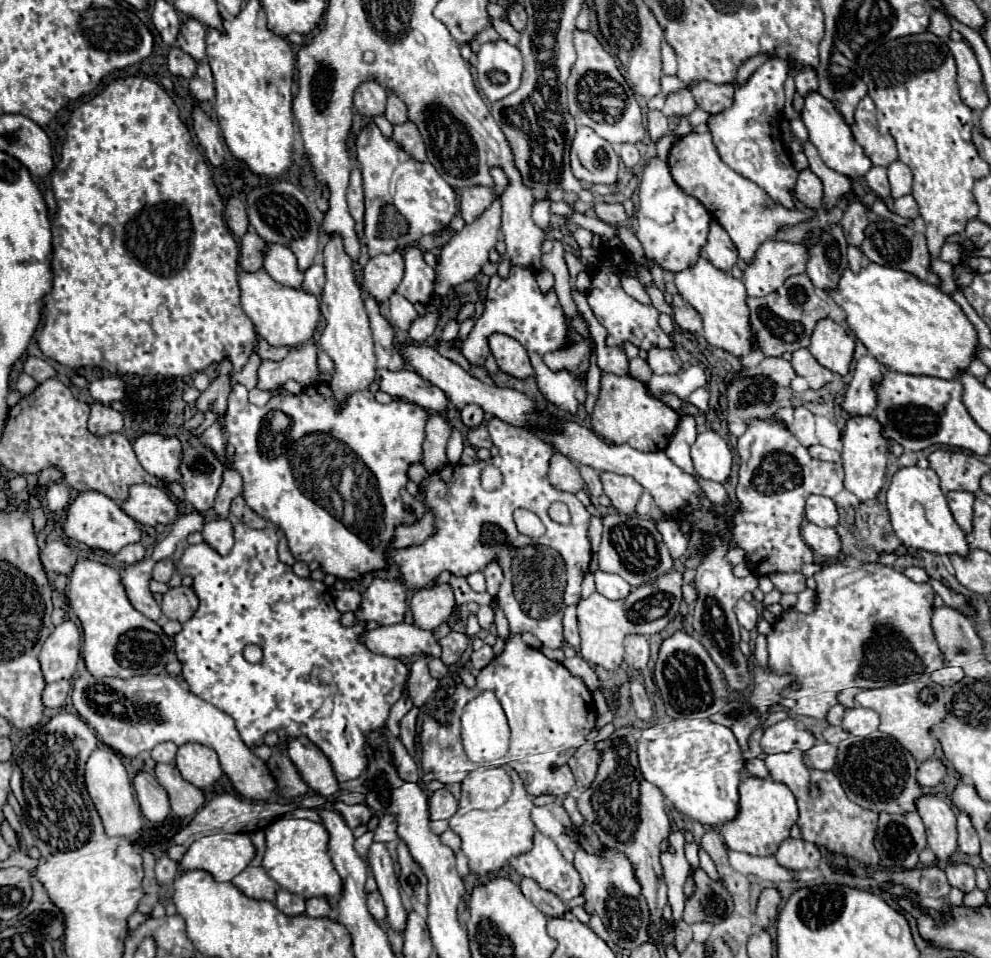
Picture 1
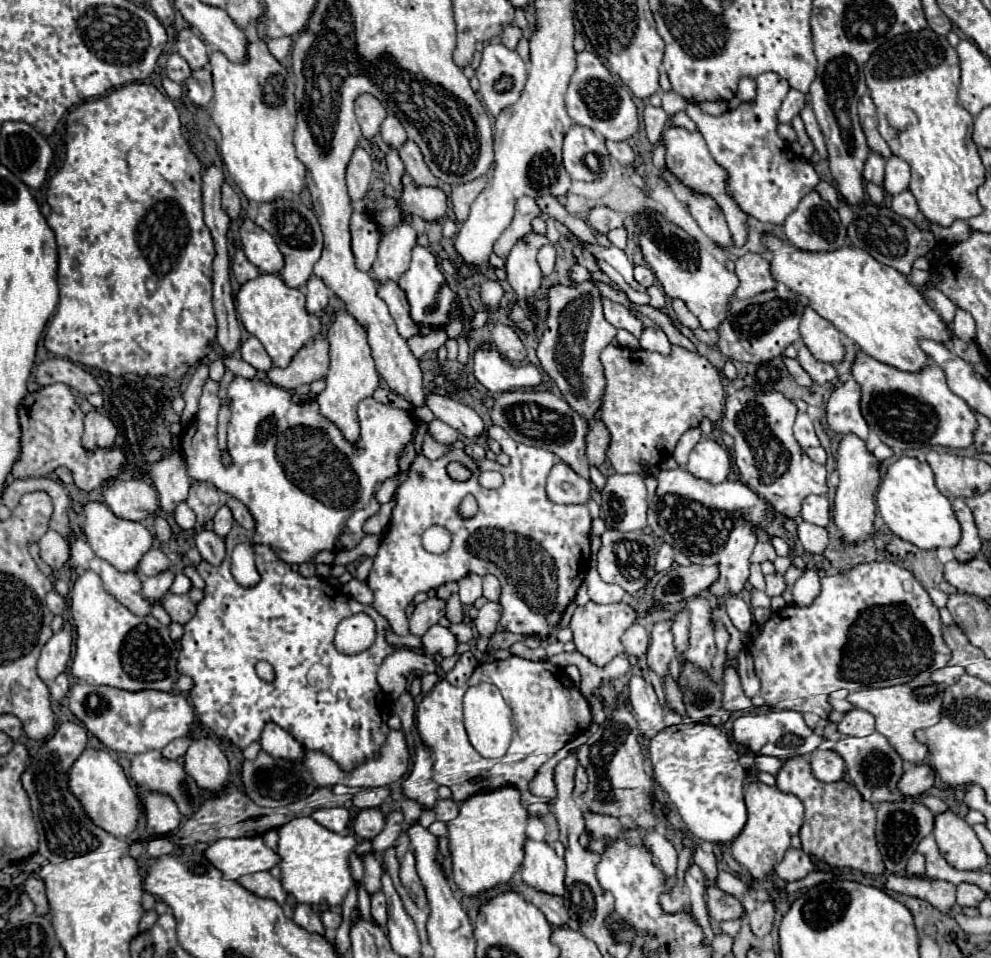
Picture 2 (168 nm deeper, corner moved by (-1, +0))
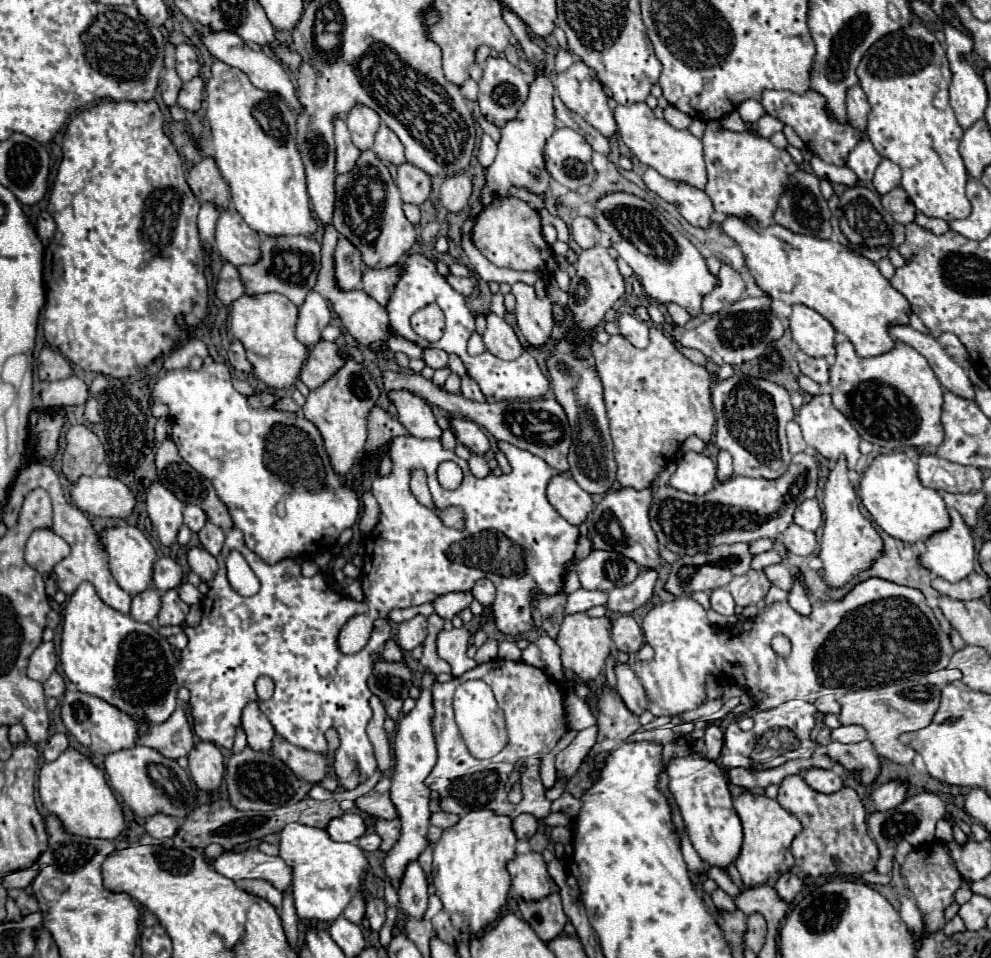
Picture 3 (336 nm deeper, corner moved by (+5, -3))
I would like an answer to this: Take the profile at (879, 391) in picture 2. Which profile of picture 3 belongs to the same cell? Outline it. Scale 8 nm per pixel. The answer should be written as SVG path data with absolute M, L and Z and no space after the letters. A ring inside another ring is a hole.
M850 341L836 345L836 361L830 367L832 403L860 433L862 439L888 451L904 447L940 447L944 427L940 423L944 391L928 361L912 347L898 343L890 353L862 359Z

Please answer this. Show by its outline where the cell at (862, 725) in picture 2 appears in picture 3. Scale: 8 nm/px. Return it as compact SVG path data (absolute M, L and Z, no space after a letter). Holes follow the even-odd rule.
M840 725L832 731L832 739L840 743L860 743L866 739L866 729L860 725Z

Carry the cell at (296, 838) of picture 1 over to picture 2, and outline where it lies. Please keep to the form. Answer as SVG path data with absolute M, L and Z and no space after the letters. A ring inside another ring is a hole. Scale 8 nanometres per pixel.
M294 818L280 830L278 854L282 858L282 886L296 898L298 904L316 908L336 908L342 904L346 892L354 884L350 872L350 854L356 848L356 836L342 836L320 826L312 818Z

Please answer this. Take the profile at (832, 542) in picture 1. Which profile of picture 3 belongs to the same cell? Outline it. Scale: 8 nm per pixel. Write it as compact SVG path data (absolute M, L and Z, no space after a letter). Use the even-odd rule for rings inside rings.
M790 525L784 533L782 533L782 543L786 545L788 551L792 551L794 555L810 555L816 545L818 545L818 539L816 539L816 533L812 531L806 531L798 525Z

